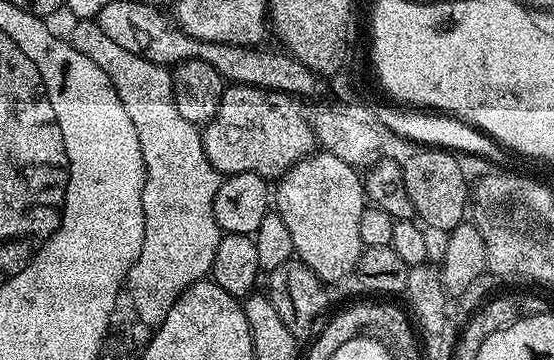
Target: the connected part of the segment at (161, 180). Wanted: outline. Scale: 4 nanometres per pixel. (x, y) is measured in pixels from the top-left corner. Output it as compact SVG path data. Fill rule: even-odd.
M93 18L80 19L68 34L68 41L84 53L112 81L120 101L124 105L128 117L132 117L132 125L136 125L136 137L140 137L140 153L146 166L146 180L142 190L144 201L144 245L140 249L140 257L132 265L126 275L125 290L130 291L130 303L134 306L134 315L140 322L147 322L152 328L168 317L168 309L176 305L178 298L193 283L201 283L210 275L210 267L216 257L216 245L220 245L223 232L218 228L214 216L216 189L220 189L223 176L208 161L202 145L201 130L184 117L180 117L180 109L174 104L174 80L171 72L163 64L153 63L136 53L128 53L121 45L116 45L112 37L104 37L104 29L98 27Z

